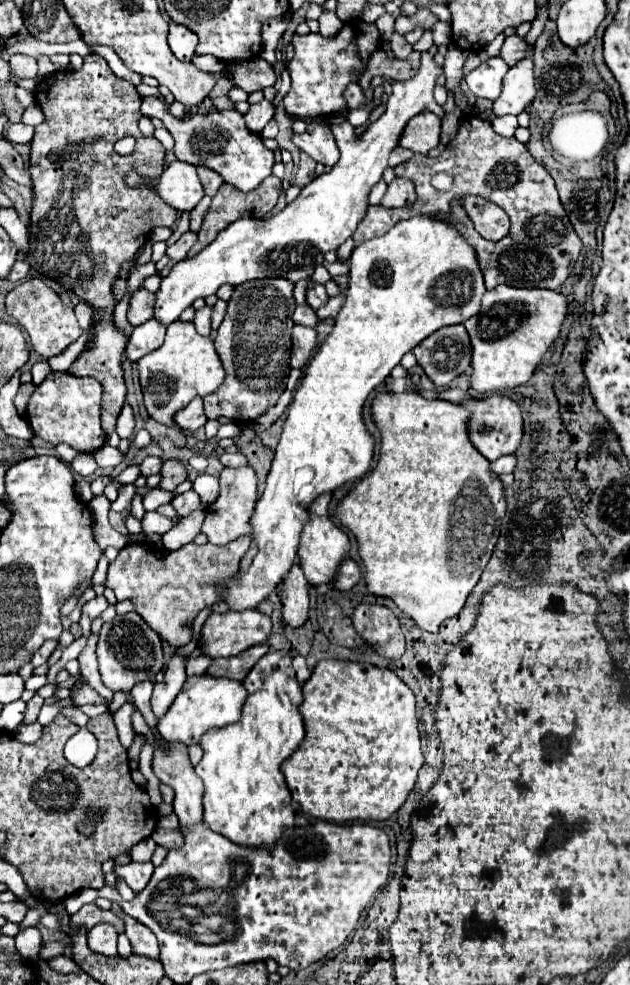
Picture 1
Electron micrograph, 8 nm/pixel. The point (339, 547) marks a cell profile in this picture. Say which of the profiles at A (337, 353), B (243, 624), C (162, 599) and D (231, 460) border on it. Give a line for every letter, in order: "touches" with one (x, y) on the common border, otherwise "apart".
A: touches (307, 520)
B: apart
C: apart
D: apart

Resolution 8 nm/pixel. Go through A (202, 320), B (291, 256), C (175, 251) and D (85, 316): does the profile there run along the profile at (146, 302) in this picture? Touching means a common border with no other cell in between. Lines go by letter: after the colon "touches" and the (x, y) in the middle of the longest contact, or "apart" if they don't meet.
A: apart
B: touches (154, 304)
C: apart
D: apart

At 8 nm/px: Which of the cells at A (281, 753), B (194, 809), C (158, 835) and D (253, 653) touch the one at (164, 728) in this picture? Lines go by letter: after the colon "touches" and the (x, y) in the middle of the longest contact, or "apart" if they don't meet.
A: touches (234, 721)
B: touches (176, 742)
C: apart
D: touches (223, 677)

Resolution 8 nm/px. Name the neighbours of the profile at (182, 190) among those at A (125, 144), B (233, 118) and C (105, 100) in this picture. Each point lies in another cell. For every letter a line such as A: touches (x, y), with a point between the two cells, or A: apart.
A: apart
B: touches (186, 162)
C: touches (162, 199)

